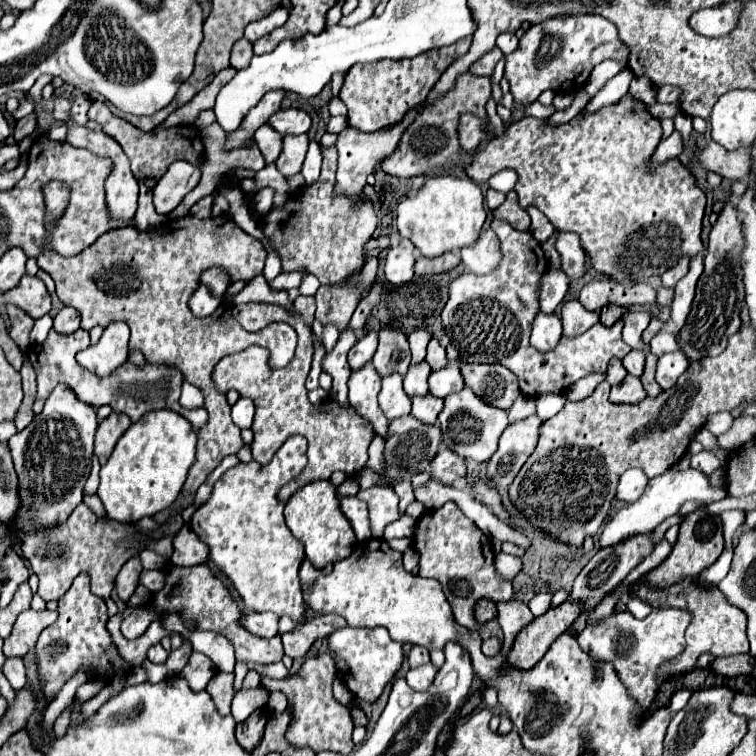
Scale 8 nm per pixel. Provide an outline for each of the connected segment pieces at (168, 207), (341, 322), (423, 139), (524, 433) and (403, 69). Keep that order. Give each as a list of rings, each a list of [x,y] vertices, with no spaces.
[[[188,161],[172,163],[166,175],[154,187],[156,213],[168,215],[170,211],[174,211],[184,199],[184,195],[198,185],[198,179],[200,179],[200,171]]]
[[[320,287],[316,293],[316,319],[326,325],[334,323],[340,331],[346,329],[358,305],[358,295],[346,287]]]
[[[462,73],[456,77],[456,85],[434,99],[416,119],[404,129],[402,139],[394,153],[390,153],[382,163],[380,169],[388,175],[396,177],[416,177],[426,175],[430,171],[438,169],[454,169],[454,167],[468,167],[474,159],[474,155],[466,155],[458,147],[458,119],[462,113],[472,113],[476,117],[486,119],[486,101],[490,99],[490,79],[486,77],[474,77],[472,73]]]
[[[530,415],[506,427],[500,437],[498,451],[488,461],[488,479],[494,483],[494,487],[508,489],[508,485],[514,481],[520,467],[526,463],[538,443],[540,425],[542,421],[538,415]]]
[[[470,37],[460,39],[450,47],[426,51],[424,55],[416,55],[414,59],[384,59],[378,63],[358,63],[358,67],[352,67],[348,71],[346,83],[342,85],[338,95],[348,107],[348,127],[362,133],[376,133],[380,129],[400,123],[410,109],[420,107],[426,101],[440,75],[450,67],[450,63],[464,55],[468,47]]]

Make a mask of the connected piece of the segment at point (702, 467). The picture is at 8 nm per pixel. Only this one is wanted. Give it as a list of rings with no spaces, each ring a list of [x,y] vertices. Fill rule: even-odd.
[[[700,451],[698,455],[690,457],[690,467],[710,475],[712,471],[716,471],[720,467],[720,461],[718,461],[718,457],[712,451]]]

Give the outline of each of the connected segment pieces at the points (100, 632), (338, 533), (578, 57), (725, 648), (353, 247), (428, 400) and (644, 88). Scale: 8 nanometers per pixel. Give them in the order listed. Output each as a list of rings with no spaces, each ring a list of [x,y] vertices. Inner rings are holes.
[[[78,575],[72,587],[58,599],[58,619],[46,627],[36,643],[38,651],[38,671],[44,687],[44,697],[48,701],[54,699],[56,691],[78,671],[82,665],[92,669],[92,677],[112,679],[120,671],[126,669],[126,663],[116,655],[114,645],[110,643],[110,635],[106,631],[106,603],[104,599],[90,593],[90,577]]]
[[[312,481],[312,483],[306,483],[306,487],[298,489],[288,499],[284,507],[284,517],[292,535],[304,543],[306,559],[314,567],[320,569],[328,563],[336,563],[338,559],[344,559],[346,555],[350,555],[352,545],[356,541],[354,531],[340,511],[336,487],[330,481]]]
[[[600,15],[554,17],[538,25],[532,25],[520,39],[518,49],[506,57],[504,75],[510,81],[510,93],[514,95],[514,109],[512,119],[504,123],[504,129],[520,121],[526,115],[524,107],[534,103],[542,91],[552,89],[558,93],[558,91],[582,89],[594,65],[606,59],[618,59],[626,63],[626,47],[622,47],[614,23],[602,19]]]
[[[684,579],[666,589],[654,589],[654,587],[648,587],[646,583],[638,583],[632,587],[632,597],[642,599],[644,603],[648,603],[654,609],[656,607],[676,607],[676,609],[686,609],[692,613],[692,619],[688,625],[686,649],[676,659],[670,659],[658,667],[658,673],[656,673],[658,681],[682,677],[682,675],[694,671],[698,667],[698,657],[702,653],[710,653],[714,657],[746,653],[746,617],[742,611],[738,611],[738,607],[730,607],[730,603],[726,603],[726,599],[722,599],[722,593],[718,591],[718,587],[696,585],[692,579]]]
[[[335,146],[320,147],[323,161],[318,183],[314,183],[308,191],[296,191],[282,211],[272,209],[264,217],[262,231],[270,235],[284,271],[306,271],[316,275],[322,285],[336,285],[350,281],[350,277],[360,273],[364,267],[366,243],[376,229],[376,215],[368,199],[352,201],[346,197],[332,197],[338,152]],[[280,219],[286,219],[282,229],[278,229]]]
[[[430,393],[424,397],[412,397],[412,415],[416,419],[422,419],[422,423],[436,423],[440,411],[442,411],[442,399]]]
[[[634,76],[630,83],[628,95],[638,95],[638,101],[644,101],[646,105],[656,103],[656,87],[652,85],[650,79],[646,76]]]

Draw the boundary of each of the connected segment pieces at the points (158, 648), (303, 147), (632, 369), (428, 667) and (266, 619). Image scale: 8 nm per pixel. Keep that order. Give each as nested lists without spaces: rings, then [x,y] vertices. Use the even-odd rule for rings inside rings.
[[[158,643],[158,645],[152,645],[152,647],[148,649],[148,653],[146,653],[146,659],[148,659],[150,663],[164,663],[166,657],[168,657],[168,651],[164,651],[164,647],[162,647],[160,643]]]
[[[306,133],[284,137],[284,149],[276,161],[276,169],[280,173],[284,173],[286,179],[300,173],[306,151],[308,151],[308,135]]]
[[[632,349],[632,351],[622,359],[622,363],[624,363],[624,367],[626,367],[626,371],[628,371],[630,375],[640,377],[640,375],[642,375],[642,367],[644,367],[644,351]]]
[[[426,663],[426,665],[420,665],[416,669],[410,669],[406,673],[406,683],[416,689],[416,691],[426,691],[426,687],[430,687],[430,683],[434,681],[434,675],[436,675],[436,667],[432,663]]]
[[[248,613],[244,615],[244,625],[250,633],[258,637],[274,637],[278,635],[278,615],[274,613]]]

